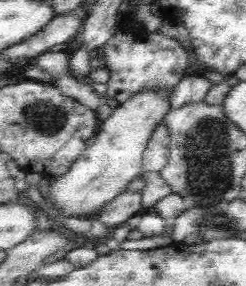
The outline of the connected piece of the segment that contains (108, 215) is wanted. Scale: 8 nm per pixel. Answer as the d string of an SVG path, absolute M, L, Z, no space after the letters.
M123 191L118 196L111 199L99 210L98 216L95 217L99 223L103 223L110 231L121 227L123 222L128 221L131 217L142 213L141 193L134 191Z

